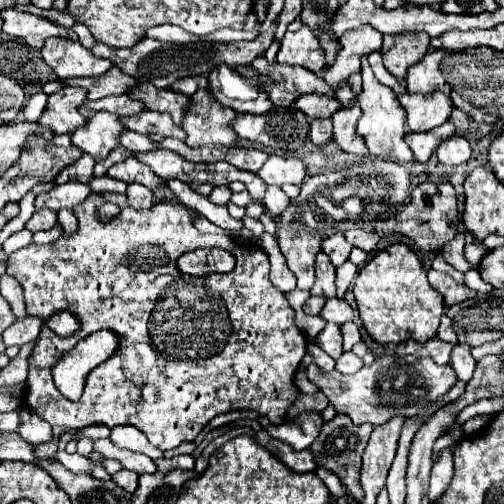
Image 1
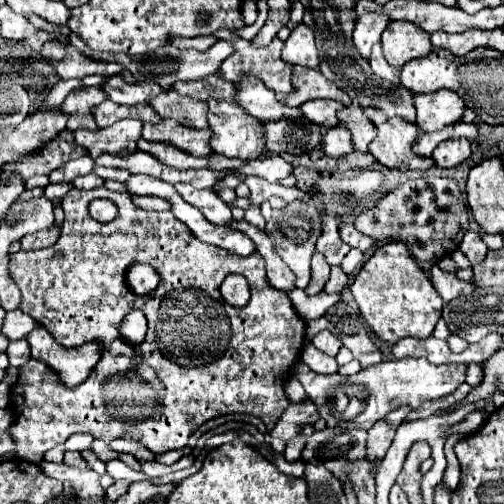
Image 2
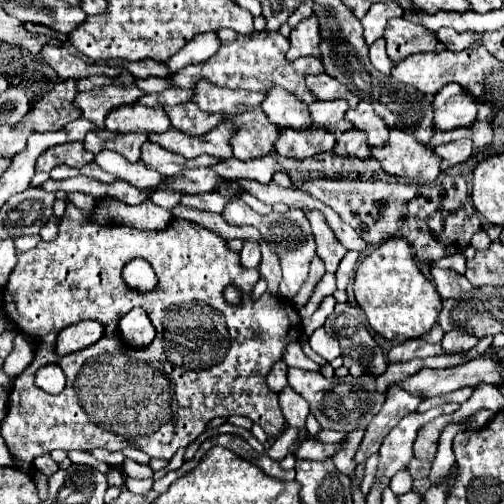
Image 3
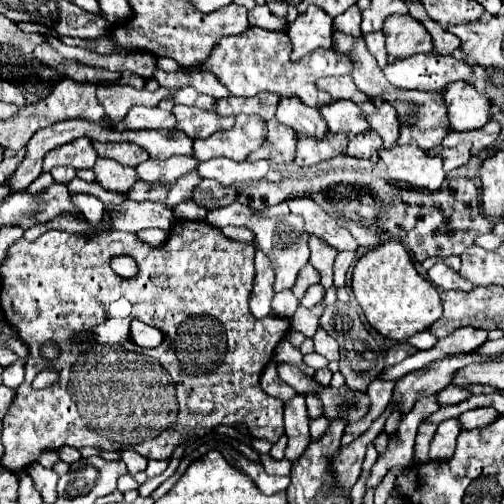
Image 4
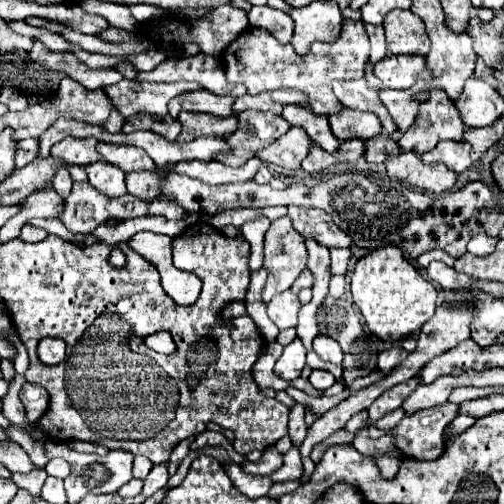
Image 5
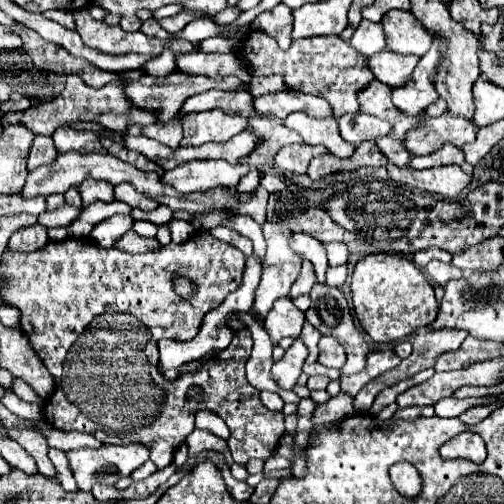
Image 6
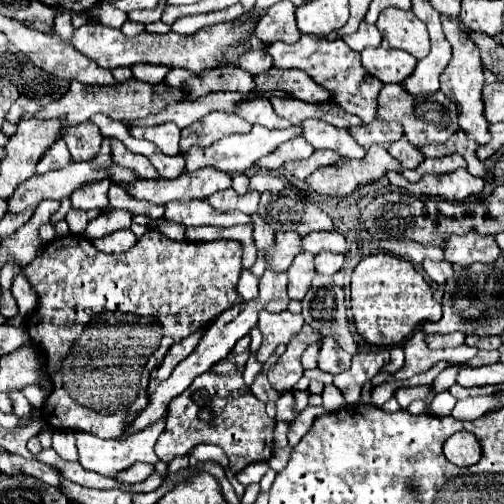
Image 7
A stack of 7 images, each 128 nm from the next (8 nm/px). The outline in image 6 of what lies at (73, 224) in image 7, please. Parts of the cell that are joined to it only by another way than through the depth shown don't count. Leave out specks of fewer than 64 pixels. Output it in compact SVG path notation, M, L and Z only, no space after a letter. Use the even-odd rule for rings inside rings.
M62 206L54 212L42 212L42 224L52 228L52 226L70 226L78 216L80 216L82 208L72 208L72 206Z

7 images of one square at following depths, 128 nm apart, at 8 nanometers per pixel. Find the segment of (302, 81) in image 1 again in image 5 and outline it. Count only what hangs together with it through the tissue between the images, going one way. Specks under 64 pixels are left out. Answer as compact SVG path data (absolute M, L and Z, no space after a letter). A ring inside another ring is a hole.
M364 78L362 80L352 80L352 82L334 82L334 94L348 108L374 112L380 118L382 128L388 136L392 136L396 132L396 124L392 120L392 116L388 114L388 110L384 108L384 104L380 102L378 92L368 88Z

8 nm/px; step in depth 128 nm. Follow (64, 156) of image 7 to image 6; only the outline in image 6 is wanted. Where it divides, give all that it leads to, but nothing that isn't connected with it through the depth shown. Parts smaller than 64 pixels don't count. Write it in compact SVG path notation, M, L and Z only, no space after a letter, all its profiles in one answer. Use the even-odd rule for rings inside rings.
M36 136L34 144L30 148L30 158L28 158L28 170L34 170L38 166L52 164L58 156L58 150L52 142L50 136Z

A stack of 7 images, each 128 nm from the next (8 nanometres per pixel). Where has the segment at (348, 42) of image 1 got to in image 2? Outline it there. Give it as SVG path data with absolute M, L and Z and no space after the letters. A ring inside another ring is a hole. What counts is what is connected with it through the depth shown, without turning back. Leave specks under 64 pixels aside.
M368 12L364 16L360 16L360 20L356 22L354 28L354 44L358 48L358 52L368 58L370 56L370 48L380 42L384 28L388 26L388 16L380 16L380 12Z

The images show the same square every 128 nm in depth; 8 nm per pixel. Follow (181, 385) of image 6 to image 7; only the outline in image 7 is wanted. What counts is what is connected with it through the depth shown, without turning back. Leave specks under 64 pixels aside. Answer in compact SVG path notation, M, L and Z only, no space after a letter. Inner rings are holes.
M244 336L244 340L238 340L234 350L230 352L230 358L214 364L210 368L210 372L204 372L202 376L198 376L188 386L188 390L184 390L180 396L174 398L174 402L170 402L168 416L166 416L166 432L162 432L156 442L156 456L162 462L170 462L178 454L184 456L184 454L192 452L192 448L198 444L220 446L224 450L224 454L228 456L229 468L234 474L244 470L248 464L270 460L272 434L274 434L276 422L272 418L268 418L268 414L264 410L264 402L260 402L256 396L252 396L250 388L244 386L242 370L250 356L248 344L250 344L250 336ZM208 404L212 410L212 420L204 422L198 418L198 412L200 412L200 408L204 408Z

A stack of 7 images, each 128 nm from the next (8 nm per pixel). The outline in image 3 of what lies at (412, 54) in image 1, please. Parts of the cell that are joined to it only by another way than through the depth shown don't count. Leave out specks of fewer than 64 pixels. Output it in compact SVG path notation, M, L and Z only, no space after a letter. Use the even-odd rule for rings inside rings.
M406 18L388 20L384 40L386 40L388 56L394 64L416 52L432 52L438 42L434 32L428 32L428 28L420 24L412 24Z

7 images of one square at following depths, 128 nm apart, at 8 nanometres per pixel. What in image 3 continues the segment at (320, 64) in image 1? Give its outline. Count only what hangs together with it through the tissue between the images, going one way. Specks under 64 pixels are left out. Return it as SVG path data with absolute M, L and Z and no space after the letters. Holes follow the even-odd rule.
M316 16L302 20L290 34L290 50L286 54L288 60L296 60L300 56L318 56L320 54L320 28L316 24Z

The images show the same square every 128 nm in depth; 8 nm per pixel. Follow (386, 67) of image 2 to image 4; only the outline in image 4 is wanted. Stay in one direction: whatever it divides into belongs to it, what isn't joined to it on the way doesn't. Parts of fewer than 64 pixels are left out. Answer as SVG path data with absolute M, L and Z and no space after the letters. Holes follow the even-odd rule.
M370 32L368 36L364 36L364 40L366 40L370 54L378 60L380 68L384 68L388 64L388 54L386 54L386 48L384 48L384 34L382 32Z

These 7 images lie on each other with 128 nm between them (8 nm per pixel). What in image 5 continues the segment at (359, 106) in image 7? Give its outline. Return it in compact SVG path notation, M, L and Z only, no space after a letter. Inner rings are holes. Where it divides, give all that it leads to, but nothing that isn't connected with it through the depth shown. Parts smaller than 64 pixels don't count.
M344 20L342 32L336 42L314 42L307 57L294 52L292 44L278 44L278 40L266 32L264 28L248 28L242 32L222 54L226 62L226 76L232 84L244 84L248 94L260 94L262 90L276 90L276 88L290 88L300 90L310 98L310 108L316 114L332 114L344 108L340 100L336 100L332 92L332 74L338 72L338 80L358 80L364 76L364 68L368 64L368 34L364 24L358 20Z

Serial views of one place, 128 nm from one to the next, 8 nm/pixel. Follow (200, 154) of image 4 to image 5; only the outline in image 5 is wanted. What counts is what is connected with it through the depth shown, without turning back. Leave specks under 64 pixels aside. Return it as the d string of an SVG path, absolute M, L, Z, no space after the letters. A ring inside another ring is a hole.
M244 110L238 116L238 130L232 136L226 136L226 142L234 148L234 152L220 154L218 160L238 168L268 144L278 140L282 134L286 134L288 128L290 124L286 124L282 116L276 116L272 112Z

